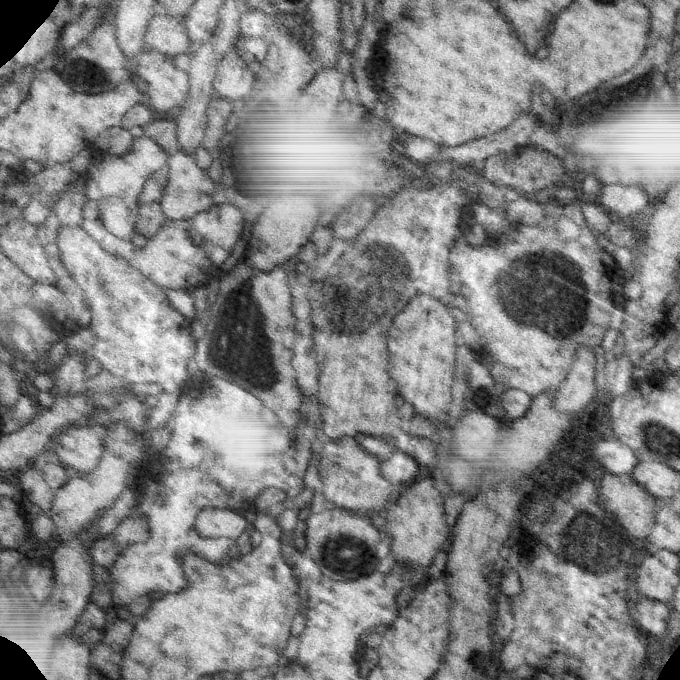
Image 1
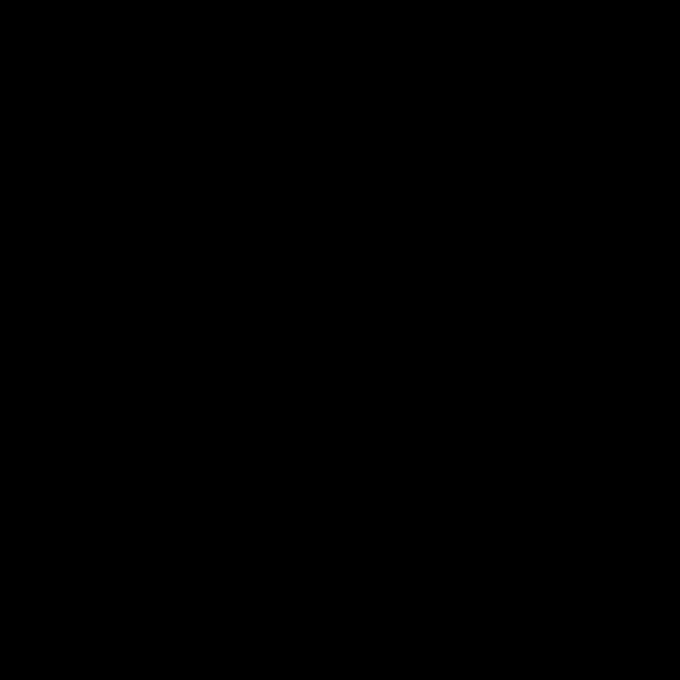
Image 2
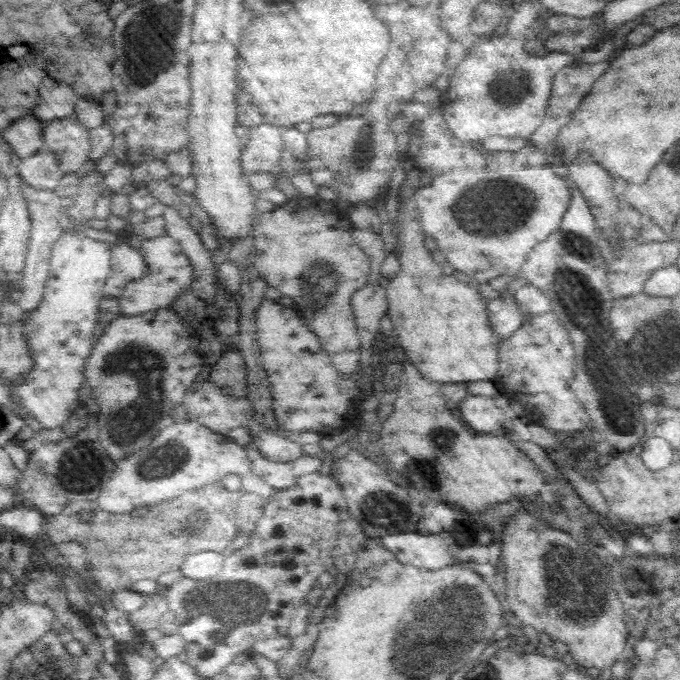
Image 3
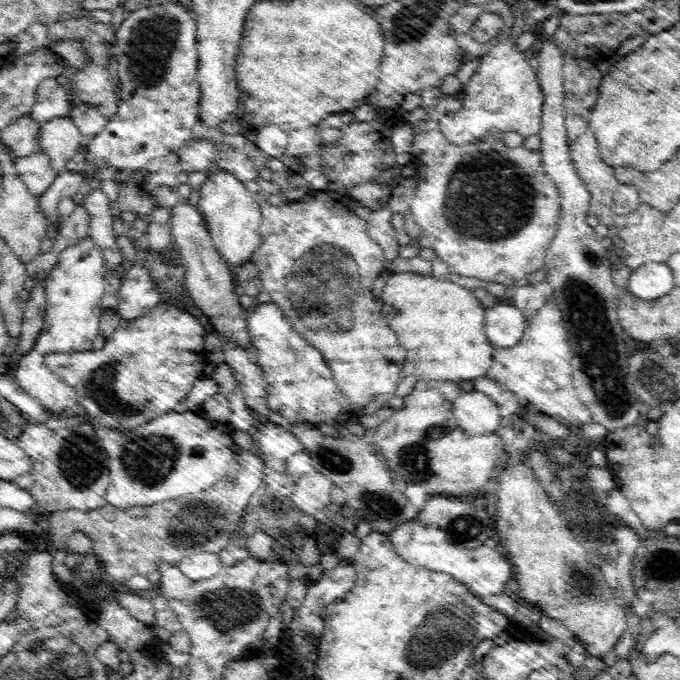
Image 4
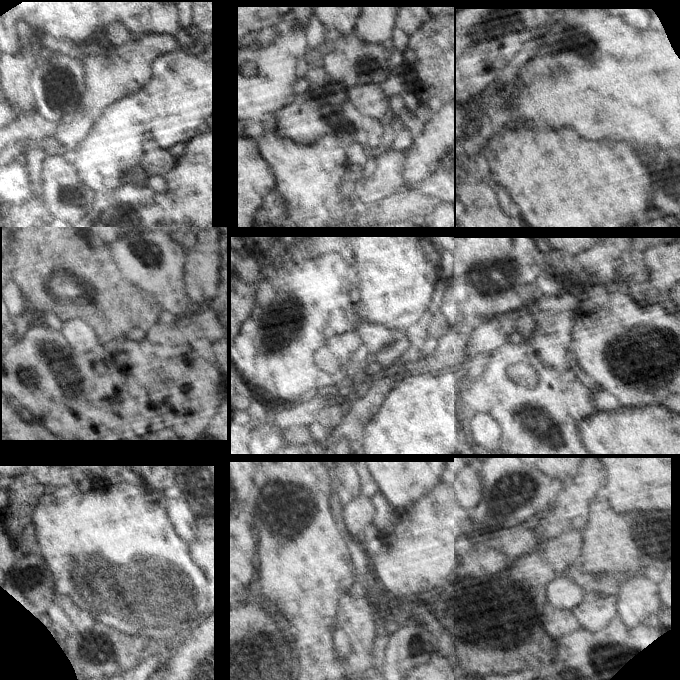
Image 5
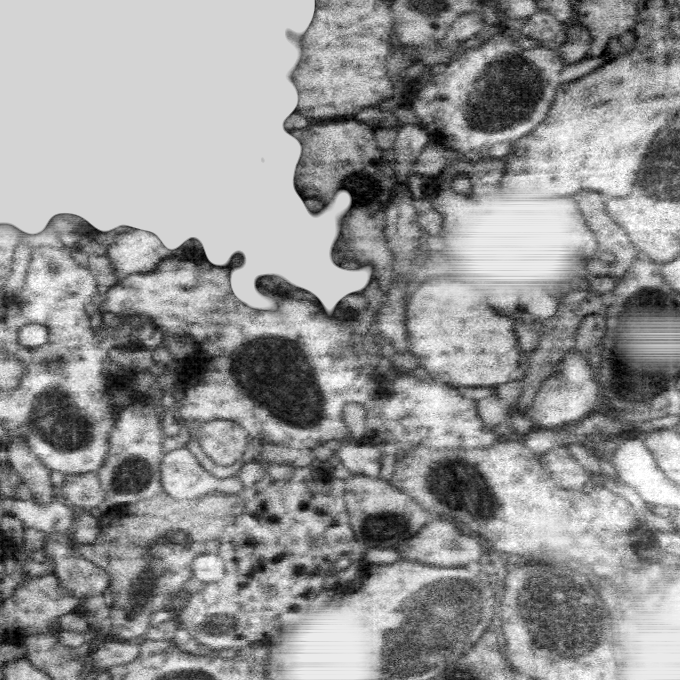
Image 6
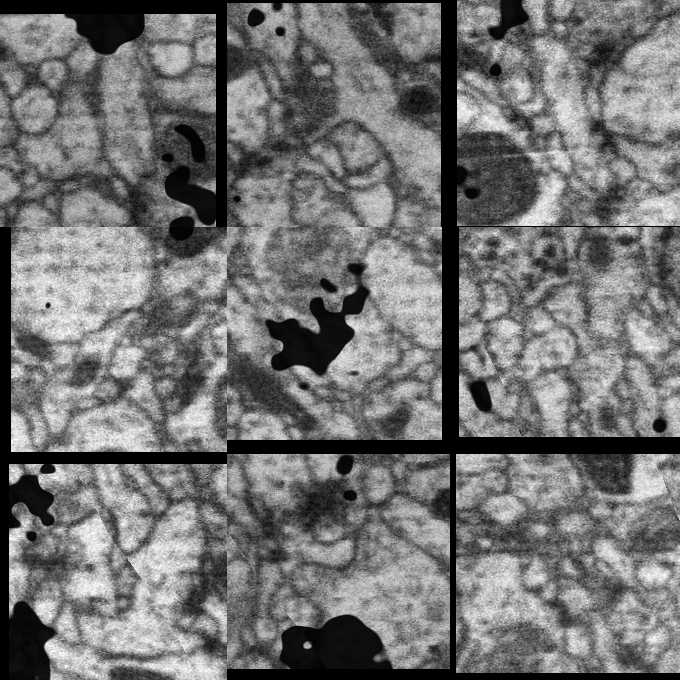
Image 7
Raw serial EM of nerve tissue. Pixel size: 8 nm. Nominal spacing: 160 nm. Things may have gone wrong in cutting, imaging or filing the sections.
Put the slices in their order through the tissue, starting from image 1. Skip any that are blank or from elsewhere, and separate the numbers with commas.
1, 7, 4, 3, 5, 6

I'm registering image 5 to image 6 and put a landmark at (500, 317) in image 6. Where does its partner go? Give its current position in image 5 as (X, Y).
(448, 471)

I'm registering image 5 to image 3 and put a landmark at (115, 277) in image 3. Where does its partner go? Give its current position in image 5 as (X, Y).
(283, 123)

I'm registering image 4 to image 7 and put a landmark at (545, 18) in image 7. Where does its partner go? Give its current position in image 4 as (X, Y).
(549, 31)

